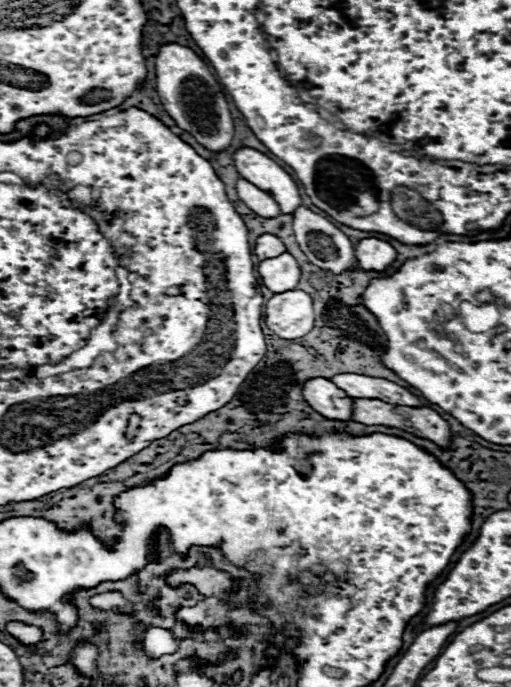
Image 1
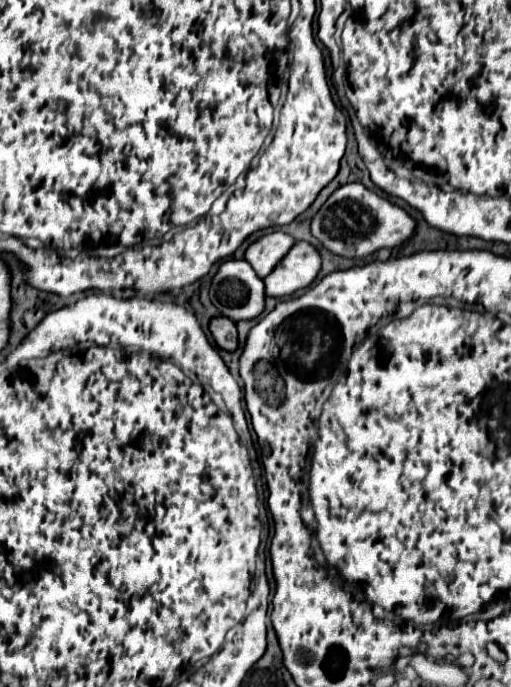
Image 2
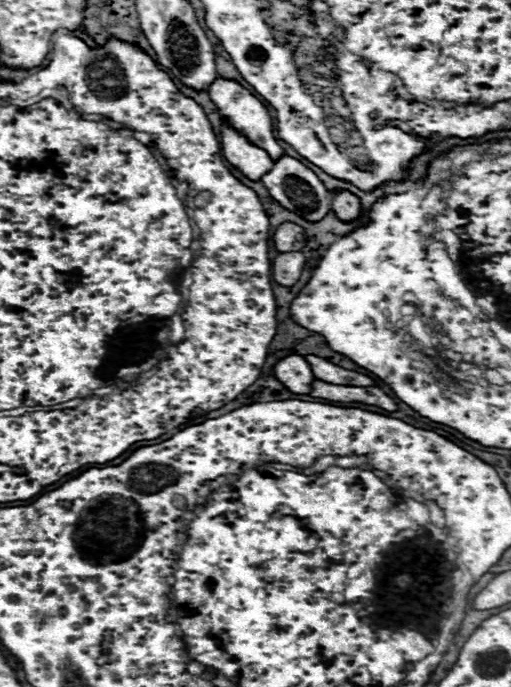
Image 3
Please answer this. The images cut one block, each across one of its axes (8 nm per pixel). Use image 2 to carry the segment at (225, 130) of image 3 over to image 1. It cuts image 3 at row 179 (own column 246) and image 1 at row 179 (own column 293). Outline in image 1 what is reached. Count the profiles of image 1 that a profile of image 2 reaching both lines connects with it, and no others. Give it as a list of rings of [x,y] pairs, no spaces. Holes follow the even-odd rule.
[[[242,176],[236,180],[236,192],[238,192],[240,200],[252,212],[256,212],[256,214],[260,214],[264,218],[274,218],[274,216],[280,214],[280,206],[276,204],[276,200],[268,192],[260,190],[254,184],[250,184],[248,180],[244,180]]]

